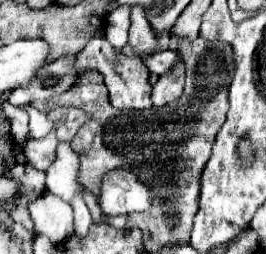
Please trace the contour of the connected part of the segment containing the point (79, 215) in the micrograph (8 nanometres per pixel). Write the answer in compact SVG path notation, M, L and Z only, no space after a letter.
M80 196L74 198L71 206L74 215L74 236L84 238L90 230L90 224L92 224L92 216L88 212L88 206L84 204L84 200Z

